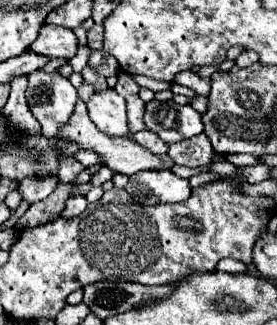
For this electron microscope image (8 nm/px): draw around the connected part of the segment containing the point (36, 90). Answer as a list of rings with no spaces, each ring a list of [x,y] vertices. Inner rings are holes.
[[[34,70],[28,74],[26,100],[32,114],[42,124],[42,134],[50,138],[58,136],[58,128],[74,112],[78,94],[62,74]]]

